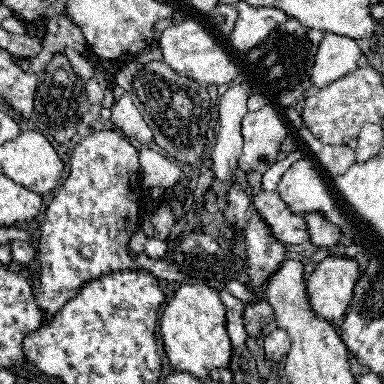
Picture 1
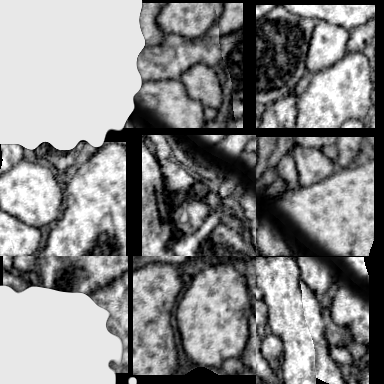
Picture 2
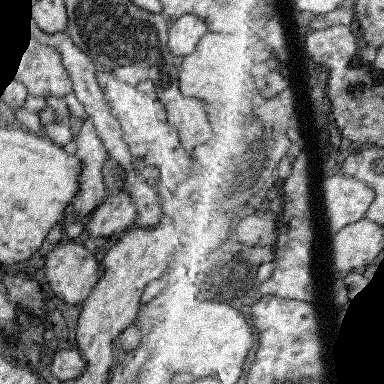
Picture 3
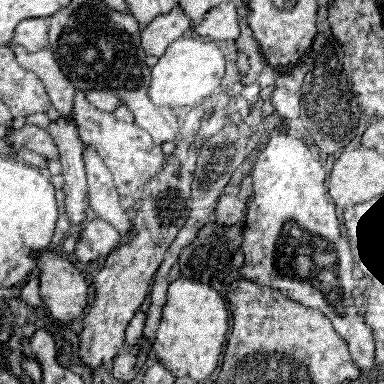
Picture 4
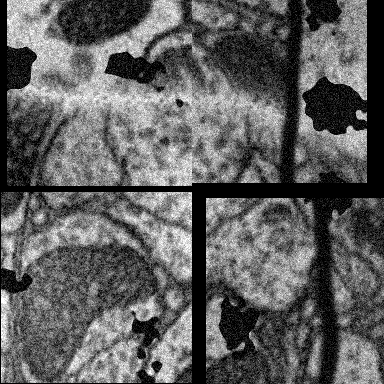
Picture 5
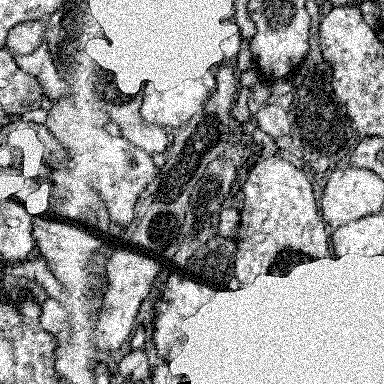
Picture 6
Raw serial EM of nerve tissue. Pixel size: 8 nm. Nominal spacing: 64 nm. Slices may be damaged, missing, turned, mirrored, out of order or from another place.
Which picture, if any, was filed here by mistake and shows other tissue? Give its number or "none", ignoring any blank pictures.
5

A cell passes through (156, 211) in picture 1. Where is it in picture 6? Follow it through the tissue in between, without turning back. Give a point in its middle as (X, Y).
(230, 218)

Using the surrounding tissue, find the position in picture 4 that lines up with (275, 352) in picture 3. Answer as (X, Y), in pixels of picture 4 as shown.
(247, 336)

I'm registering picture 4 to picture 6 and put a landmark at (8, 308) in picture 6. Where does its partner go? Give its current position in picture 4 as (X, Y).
(0, 332)

